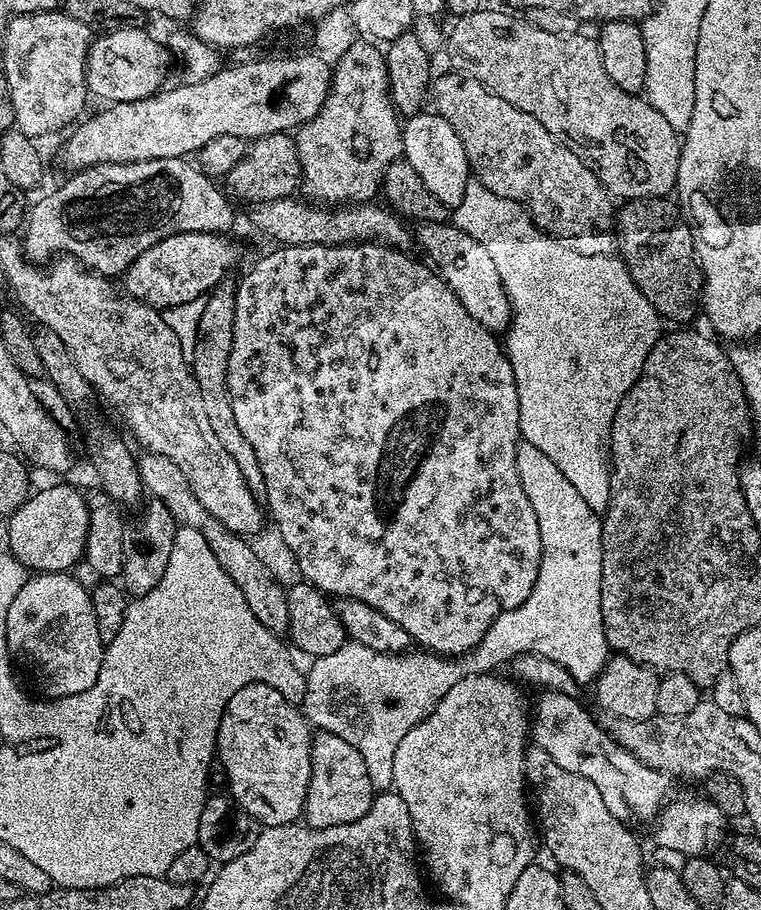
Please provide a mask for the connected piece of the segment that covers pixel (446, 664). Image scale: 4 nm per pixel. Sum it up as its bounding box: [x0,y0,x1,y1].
[302,442,610,791]

